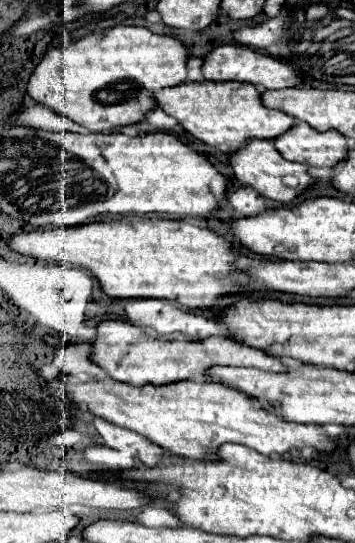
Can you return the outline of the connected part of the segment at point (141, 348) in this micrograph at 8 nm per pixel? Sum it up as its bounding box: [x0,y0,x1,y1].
[90,319,286,385]

